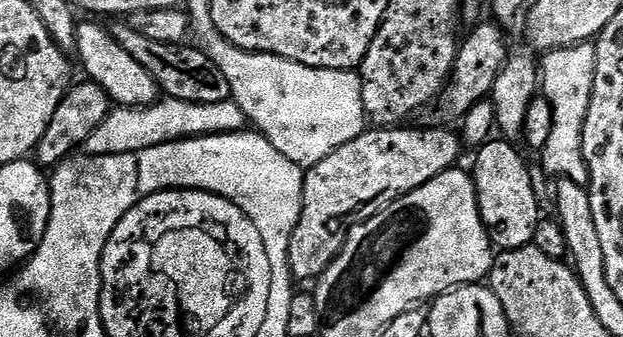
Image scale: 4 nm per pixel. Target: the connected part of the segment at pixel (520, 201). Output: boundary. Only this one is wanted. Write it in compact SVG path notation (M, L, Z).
M492 138L474 153L473 179L479 213L492 245L499 250L528 247L541 219L541 200L533 190L531 168L515 148L518 147L510 140Z

